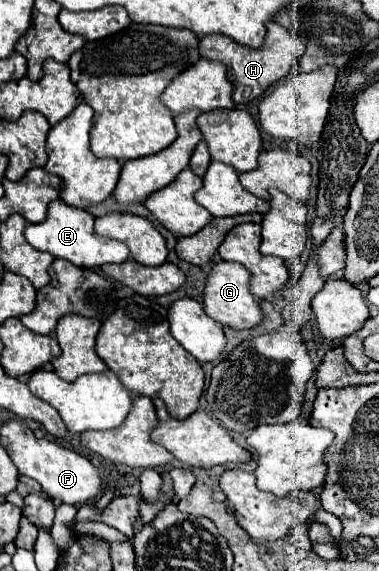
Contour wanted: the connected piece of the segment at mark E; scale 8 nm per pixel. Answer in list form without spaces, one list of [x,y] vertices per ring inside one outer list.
[[[54,200],[48,206],[48,218],[42,224],[28,224],[24,236],[30,246],[42,252],[50,252],[54,258],[64,258],[80,268],[100,268],[104,264],[120,264],[130,258],[130,250],[124,242],[108,240],[94,230],[94,216],[86,210],[72,208],[62,200]]]

